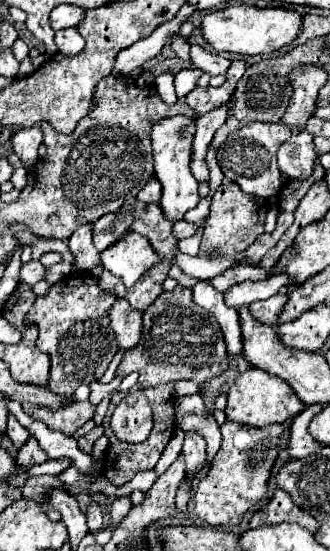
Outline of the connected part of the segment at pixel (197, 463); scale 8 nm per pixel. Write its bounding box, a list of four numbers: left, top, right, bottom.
[183,433,207,473]

